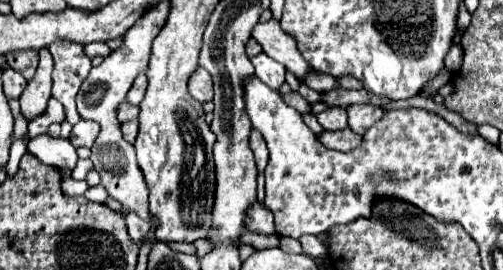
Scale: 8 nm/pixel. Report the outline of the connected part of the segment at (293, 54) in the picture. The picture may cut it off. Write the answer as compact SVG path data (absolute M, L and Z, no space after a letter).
M270 19L266 23L256 23L252 29L252 37L262 45L262 51L282 63L288 71L292 71L298 79L306 75L310 65L300 57L300 51L296 49L296 41L288 37L288 33L282 31L280 23L276 19Z

